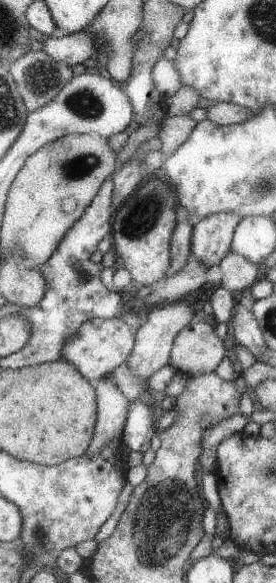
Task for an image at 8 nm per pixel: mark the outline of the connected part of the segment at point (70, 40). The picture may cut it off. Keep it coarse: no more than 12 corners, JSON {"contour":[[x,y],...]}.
{"contour":[[51,34],[41,51],[63,64],[97,56],[93,36]]}

